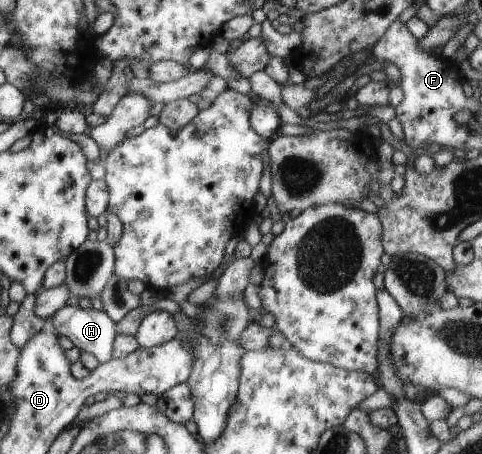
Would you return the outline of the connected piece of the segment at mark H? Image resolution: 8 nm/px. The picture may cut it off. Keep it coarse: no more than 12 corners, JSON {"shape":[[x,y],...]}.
{"shape":[[61,306],[58,336],[99,364],[111,360],[115,322],[92,307]]}

